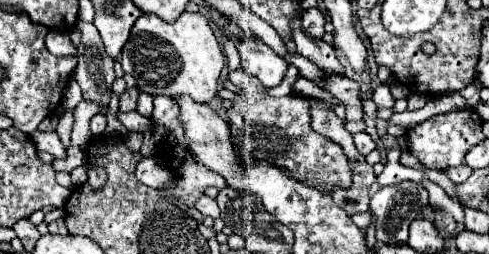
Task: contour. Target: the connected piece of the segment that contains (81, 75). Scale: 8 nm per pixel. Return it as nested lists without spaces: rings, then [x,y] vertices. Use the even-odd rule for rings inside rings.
[[[77,21],[75,27],[81,31],[81,41],[77,45],[79,63],[75,67],[75,81],[79,83],[85,101],[97,101],[107,107],[111,97],[111,85],[115,81],[115,61],[105,55],[99,31],[93,23]]]

